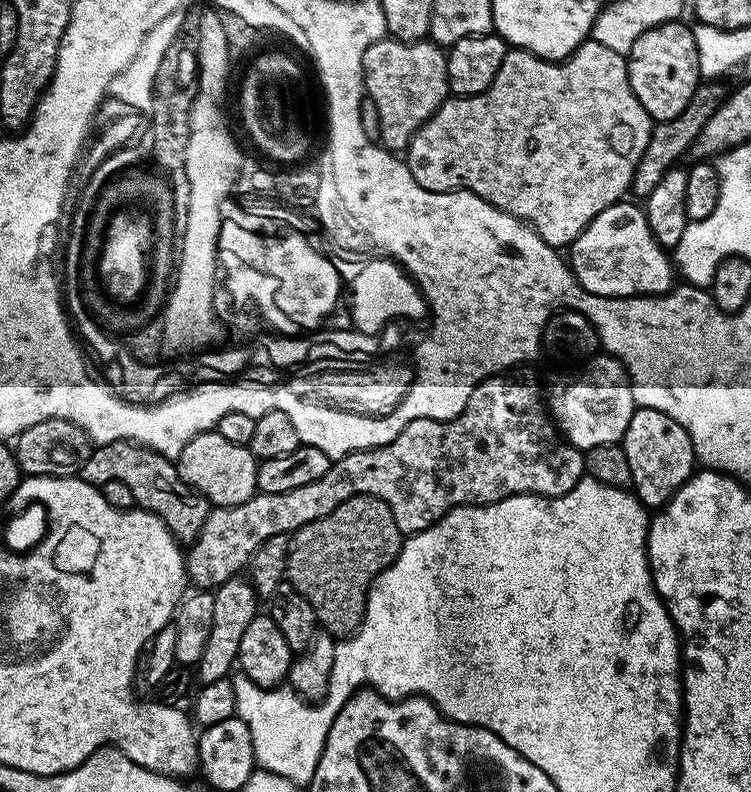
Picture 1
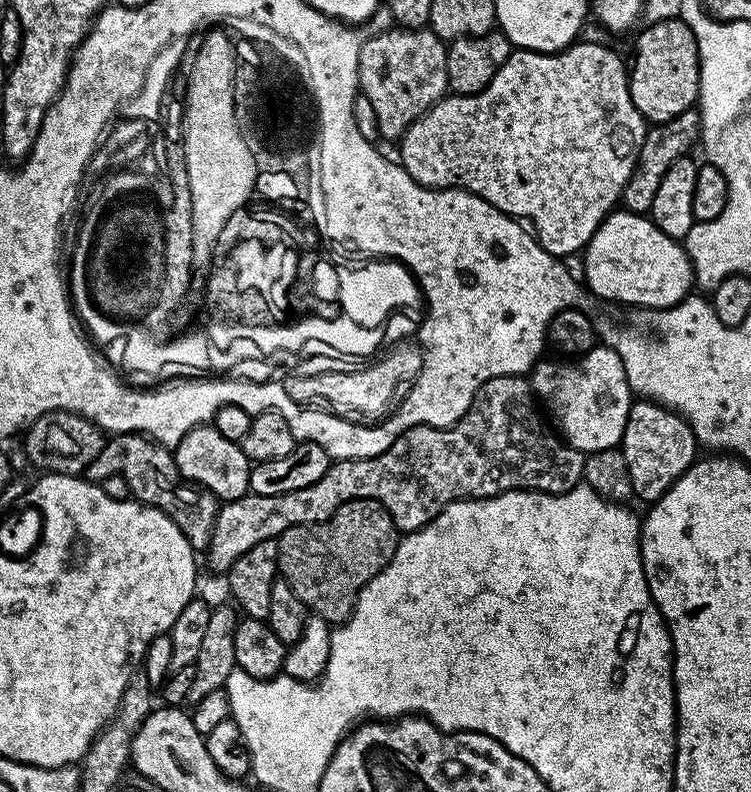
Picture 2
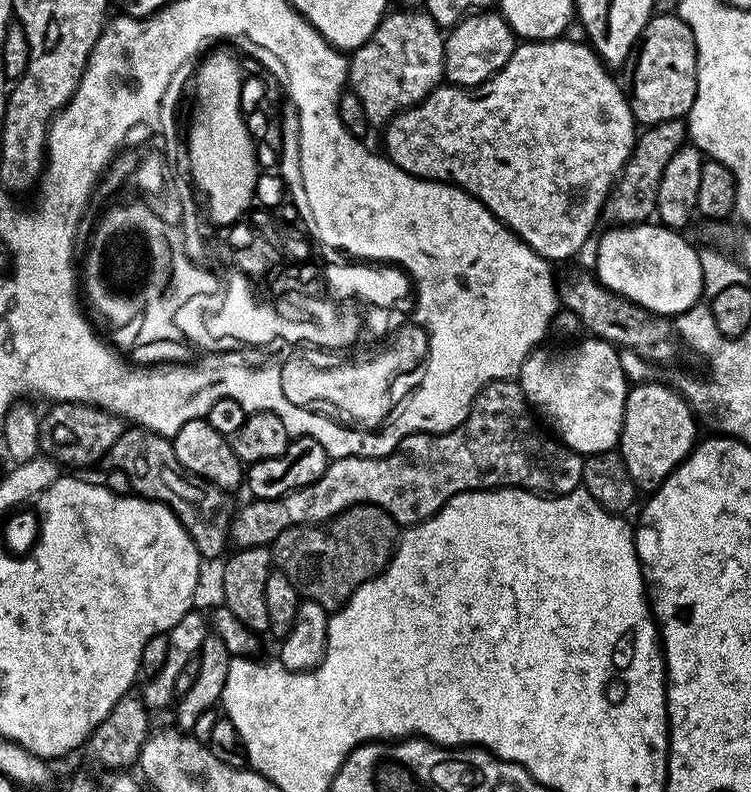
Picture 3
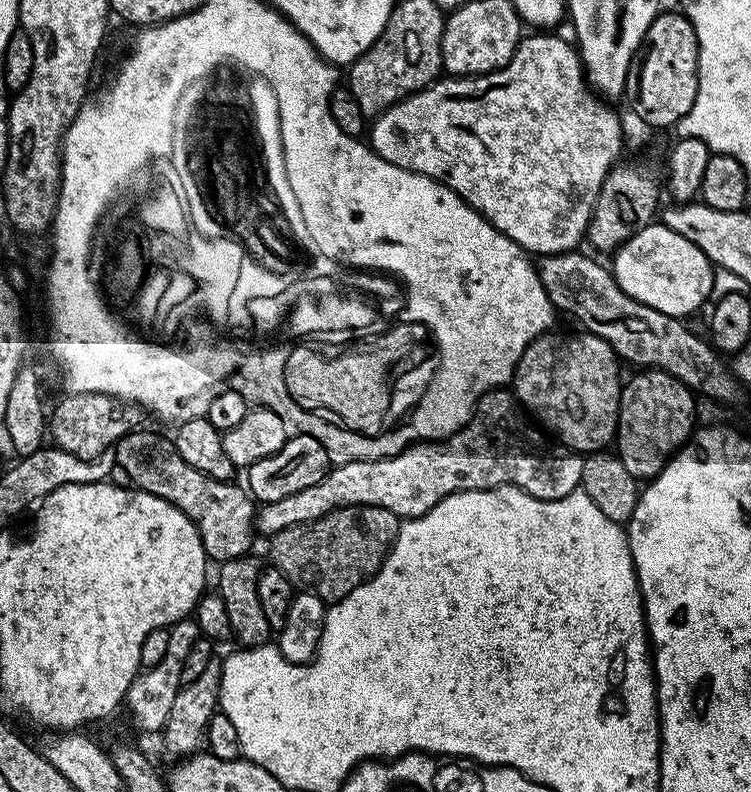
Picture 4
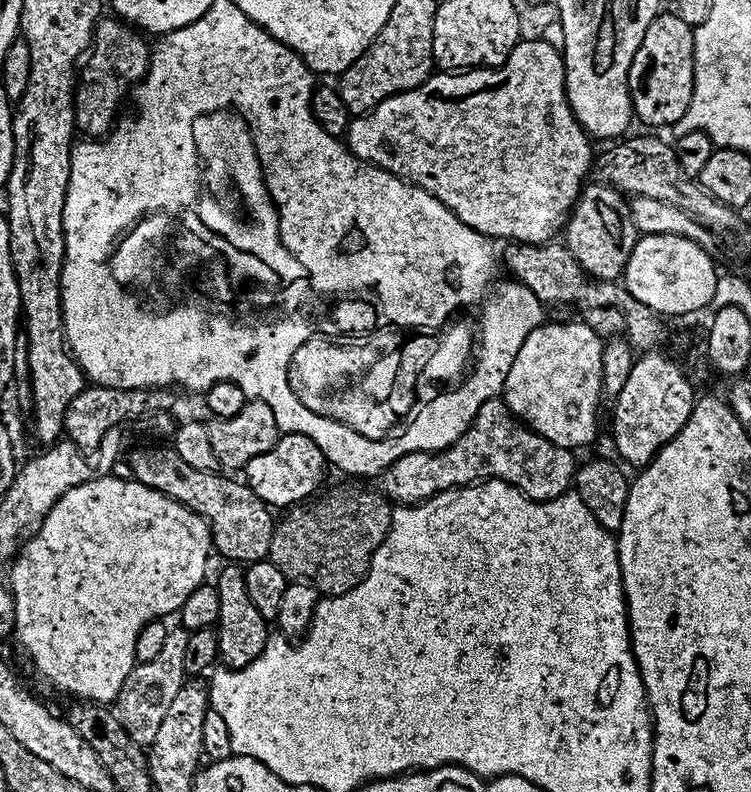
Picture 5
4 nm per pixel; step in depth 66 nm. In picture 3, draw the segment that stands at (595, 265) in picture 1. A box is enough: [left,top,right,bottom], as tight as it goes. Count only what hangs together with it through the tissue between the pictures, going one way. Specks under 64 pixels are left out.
[594,222,704,318]

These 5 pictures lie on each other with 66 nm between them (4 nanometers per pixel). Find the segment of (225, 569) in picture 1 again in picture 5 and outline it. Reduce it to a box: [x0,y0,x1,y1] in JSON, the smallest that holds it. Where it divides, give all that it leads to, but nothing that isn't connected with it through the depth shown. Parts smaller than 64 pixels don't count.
[378,399,578,506]

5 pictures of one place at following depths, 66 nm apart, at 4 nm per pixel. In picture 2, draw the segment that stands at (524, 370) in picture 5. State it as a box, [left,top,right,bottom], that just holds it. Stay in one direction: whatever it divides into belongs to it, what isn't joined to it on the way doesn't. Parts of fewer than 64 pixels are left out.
[530,346,634,454]

